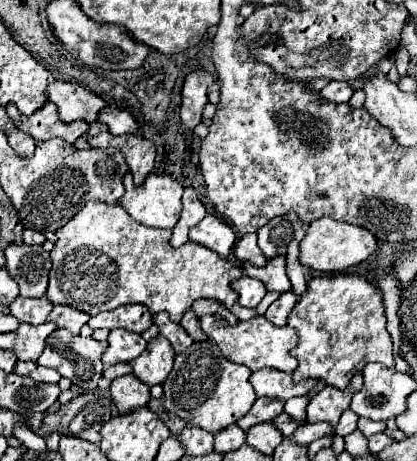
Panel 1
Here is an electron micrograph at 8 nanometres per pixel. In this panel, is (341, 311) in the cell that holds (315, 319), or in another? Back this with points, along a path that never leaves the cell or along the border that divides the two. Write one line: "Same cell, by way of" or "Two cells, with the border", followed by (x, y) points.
Same cell, by way of (328, 313)

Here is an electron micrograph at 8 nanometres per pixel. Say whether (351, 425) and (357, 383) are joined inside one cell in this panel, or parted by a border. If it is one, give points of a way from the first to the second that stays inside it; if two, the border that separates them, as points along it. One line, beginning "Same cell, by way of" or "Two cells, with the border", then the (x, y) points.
Two cells, with the border (335, 430), (337, 423), (341, 418), (341, 415), (348, 408), (350, 408)

